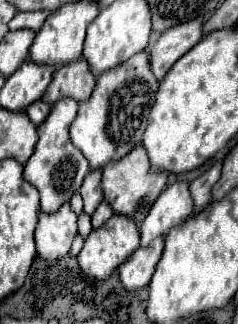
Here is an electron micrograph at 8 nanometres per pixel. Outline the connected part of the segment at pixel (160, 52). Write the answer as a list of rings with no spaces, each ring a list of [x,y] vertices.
[[[200,18],[162,32],[156,44],[150,46],[150,66],[152,66],[154,76],[162,80],[164,74],[170,70],[170,66],[178,58],[182,58],[192,46],[196,46],[200,40],[202,40],[202,20]]]

